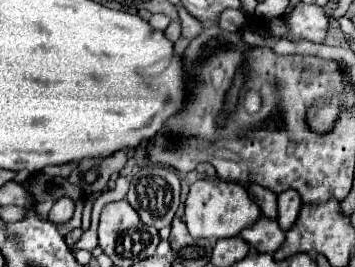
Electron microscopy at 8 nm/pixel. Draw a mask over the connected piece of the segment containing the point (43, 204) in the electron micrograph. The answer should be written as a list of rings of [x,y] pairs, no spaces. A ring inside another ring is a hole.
[[[43,172],[33,174],[29,180],[21,182],[21,186],[33,196],[35,200],[35,212],[39,218],[47,218],[51,206],[55,204],[57,198],[61,196],[71,196],[77,210],[73,214],[73,218],[65,224],[57,224],[57,230],[65,236],[67,232],[71,232],[73,228],[81,226],[81,214],[83,214],[83,192],[79,186],[73,186],[71,182],[67,182],[67,178],[53,178],[47,176]]]

